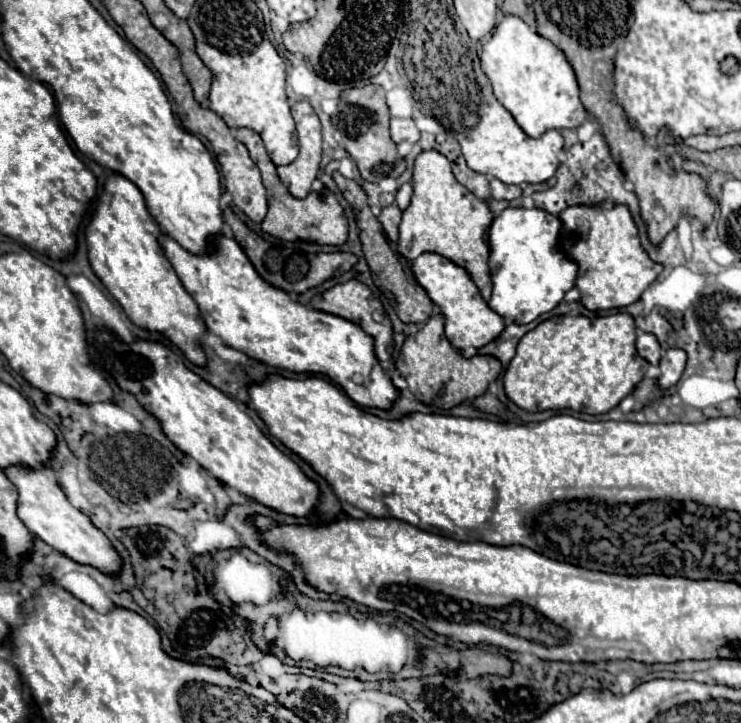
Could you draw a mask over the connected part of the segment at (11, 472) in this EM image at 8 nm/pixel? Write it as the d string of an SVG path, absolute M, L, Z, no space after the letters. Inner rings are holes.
M14 464L14 466L4 468L4 474L18 490L16 514L36 538L44 540L48 546L66 554L68 558L80 564L90 564L106 574L116 574L120 570L122 560L112 548L110 540L90 522L86 514L82 514L78 508L74 508L68 502L68 498L64 496L62 488L56 482L56 474L52 468L44 466L44 470L40 470L40 468L28 468L22 464Z

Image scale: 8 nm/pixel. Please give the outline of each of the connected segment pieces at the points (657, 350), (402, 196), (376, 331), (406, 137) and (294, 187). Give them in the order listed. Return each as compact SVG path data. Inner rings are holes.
M640 332L638 334L638 340L636 340L636 350L638 350L638 356L644 358L652 366L656 366L660 362L662 348L660 348L660 344L658 344L658 340L656 340L654 334Z
M402 184L396 192L396 204L400 210L406 210L408 204L410 204L410 198L412 198L412 184Z
M350 280L346 284L336 284L334 288L330 288L328 292L316 296L312 302L310 302L310 308L312 310L320 310L320 312L326 312L326 314L334 314L334 316L340 316L344 320L350 320L354 324L358 324L368 336L374 338L374 352L376 352L376 358L380 362L384 360L390 360L390 340L392 340L392 324L390 324L390 318L386 316L384 308L382 308L382 302L372 294L372 290L368 286L364 286L362 282L358 280Z
M392 118L392 120L390 120L390 138L392 138L394 142L401 142L396 144L396 146L399 154L402 154L406 161L406 156L412 152L414 144L416 144L418 138L420 138L420 132L418 132L414 120L410 120L410 118L406 118L406 120L402 120L402 118Z
M292 102L292 118L296 122L300 154L298 158L278 168L282 184L294 198L306 198L310 194L310 184L314 182L320 158L322 158L322 134L320 120L308 102Z

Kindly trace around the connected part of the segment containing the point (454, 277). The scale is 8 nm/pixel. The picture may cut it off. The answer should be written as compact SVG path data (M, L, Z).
M424 252L412 262L412 274L418 280L418 284L426 290L430 300L440 308L444 316L444 334L456 350L460 352L466 352L470 348L480 350L482 346L498 338L500 332L504 330L506 326L504 318L488 308L488 304L478 294L478 288L470 280L468 272L452 264L448 258L434 252Z

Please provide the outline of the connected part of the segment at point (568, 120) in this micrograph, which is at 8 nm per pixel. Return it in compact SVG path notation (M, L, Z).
M504 16L494 28L492 38L482 46L480 66L486 72L498 102L530 138L538 138L550 128L578 128L588 118L578 98L576 76L562 50L538 36L518 16Z

